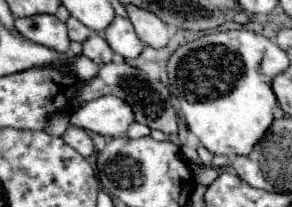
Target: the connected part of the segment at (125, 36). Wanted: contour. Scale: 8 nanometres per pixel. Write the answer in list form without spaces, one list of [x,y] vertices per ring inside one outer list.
[[[115,16],[113,22],[105,28],[105,40],[113,52],[121,54],[127,60],[137,58],[143,50],[141,40],[137,40],[137,34],[133,32],[133,24],[121,16]]]

